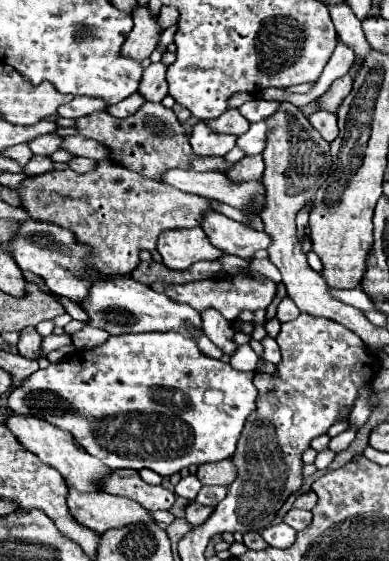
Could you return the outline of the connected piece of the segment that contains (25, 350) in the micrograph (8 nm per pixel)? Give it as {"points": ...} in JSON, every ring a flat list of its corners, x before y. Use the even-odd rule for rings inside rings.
{"points":[[26,327,20,331,20,341,18,341,18,353,28,357,28,359,36,359,38,351,40,351,40,343,42,337,36,333,34,327]]}

